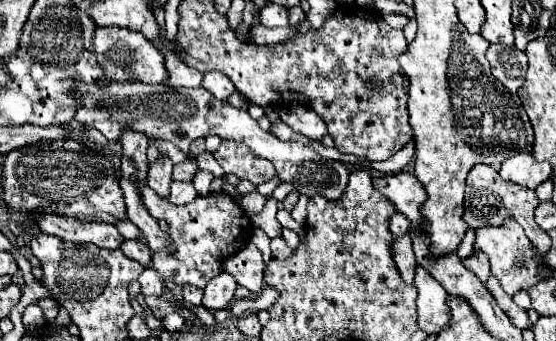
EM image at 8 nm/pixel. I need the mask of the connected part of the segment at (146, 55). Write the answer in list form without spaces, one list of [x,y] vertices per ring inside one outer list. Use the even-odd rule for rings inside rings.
[[[97,27],[95,31],[95,53],[105,69],[105,75],[111,77],[111,81],[143,81],[143,83],[161,83],[167,79],[167,71],[163,65],[163,53],[155,49],[153,43],[149,43],[141,33],[121,27]]]

